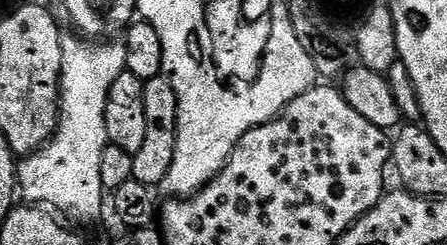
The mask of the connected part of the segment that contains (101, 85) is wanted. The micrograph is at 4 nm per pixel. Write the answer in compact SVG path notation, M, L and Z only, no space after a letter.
M67 36L63 40L63 67L59 73L59 127L46 146L36 154L26 155L18 163L17 190L22 197L23 194L27 197L24 199L28 203L46 204L55 212L64 210L79 222L95 222L102 216L103 206L105 210L105 191L101 184L101 152L105 152L109 144L105 132L105 100L109 96L109 88L113 88L113 80L126 71L127 61L122 41L107 40L100 44L82 36L74 37Z

